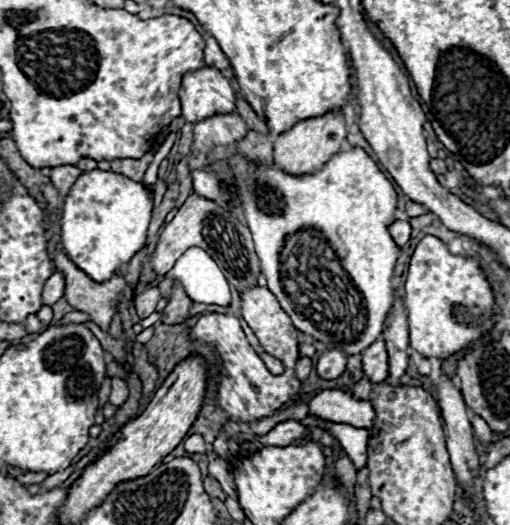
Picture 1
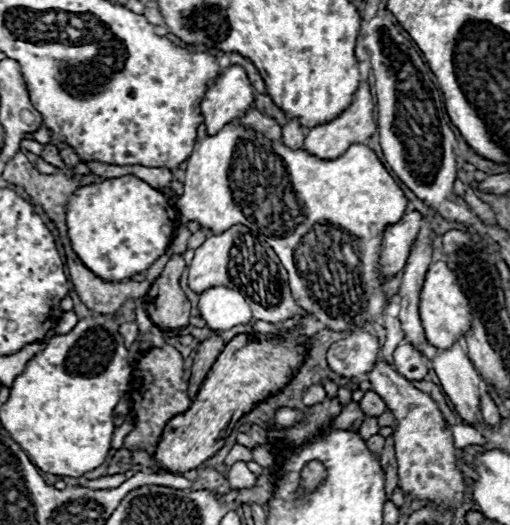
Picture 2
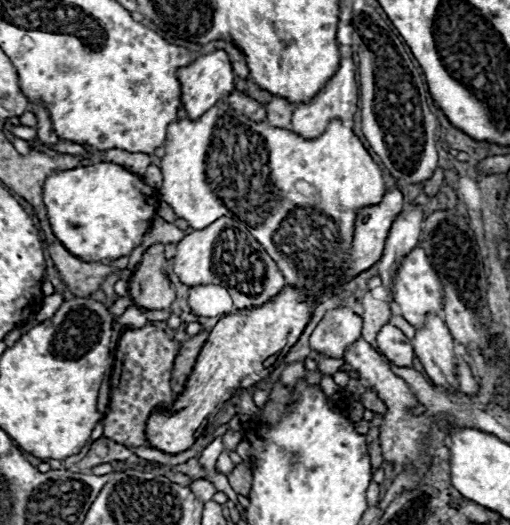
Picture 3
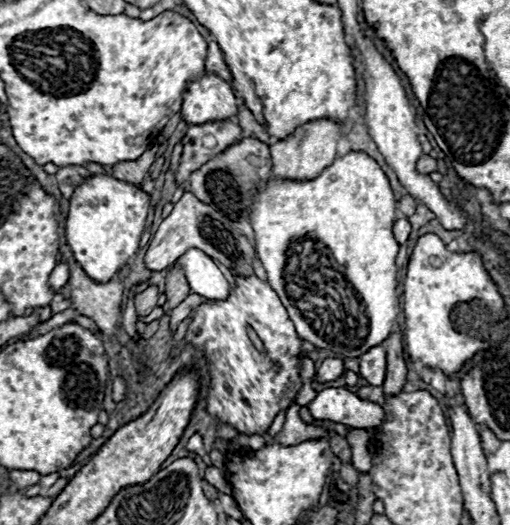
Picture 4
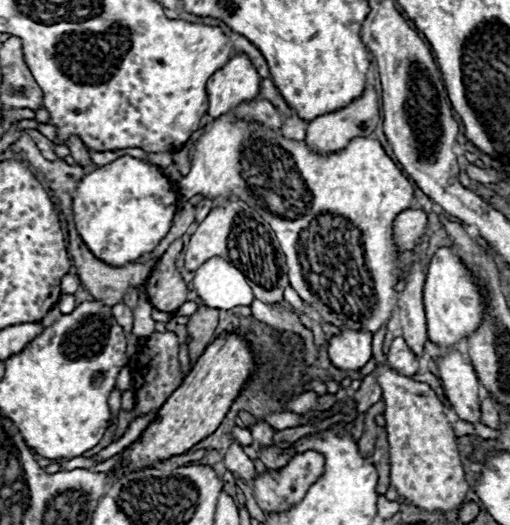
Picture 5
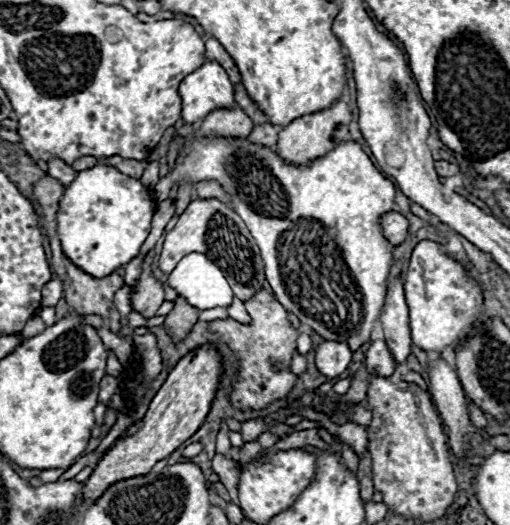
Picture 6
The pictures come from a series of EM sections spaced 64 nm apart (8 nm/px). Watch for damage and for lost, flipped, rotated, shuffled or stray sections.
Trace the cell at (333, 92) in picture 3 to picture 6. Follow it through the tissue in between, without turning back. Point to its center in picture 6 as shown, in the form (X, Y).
(312, 137)

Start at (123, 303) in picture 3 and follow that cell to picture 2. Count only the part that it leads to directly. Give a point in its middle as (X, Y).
(128, 330)

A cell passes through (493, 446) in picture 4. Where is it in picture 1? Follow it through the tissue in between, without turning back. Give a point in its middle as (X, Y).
(483, 432)

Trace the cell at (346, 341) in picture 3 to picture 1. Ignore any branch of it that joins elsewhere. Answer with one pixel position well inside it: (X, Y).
(330, 366)

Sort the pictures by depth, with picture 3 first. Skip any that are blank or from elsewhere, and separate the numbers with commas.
3, 2, 5, 6, 1, 4

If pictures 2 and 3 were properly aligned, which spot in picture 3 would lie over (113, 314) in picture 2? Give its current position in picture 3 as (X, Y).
(95, 301)

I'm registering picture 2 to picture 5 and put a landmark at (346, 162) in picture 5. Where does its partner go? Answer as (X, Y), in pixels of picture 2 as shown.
(342, 176)

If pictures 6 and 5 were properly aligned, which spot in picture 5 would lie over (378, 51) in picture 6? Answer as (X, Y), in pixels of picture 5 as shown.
(405, 53)

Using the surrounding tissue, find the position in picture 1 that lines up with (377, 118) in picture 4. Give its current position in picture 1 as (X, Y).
(376, 120)

